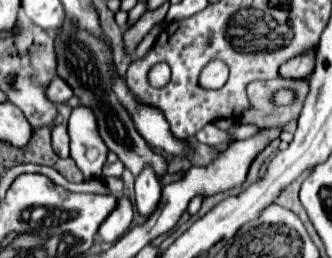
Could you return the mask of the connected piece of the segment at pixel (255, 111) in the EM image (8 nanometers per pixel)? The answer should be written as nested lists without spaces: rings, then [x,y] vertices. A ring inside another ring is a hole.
[[[274,80],[253,81],[248,86],[248,100],[250,110],[246,110],[236,122],[238,124],[254,124],[258,128],[264,128],[268,124],[286,126],[290,120],[296,120],[302,110],[302,102],[308,94],[308,80]],[[286,88],[296,94],[294,102],[288,106],[277,106],[273,103],[273,95],[278,90]]]

